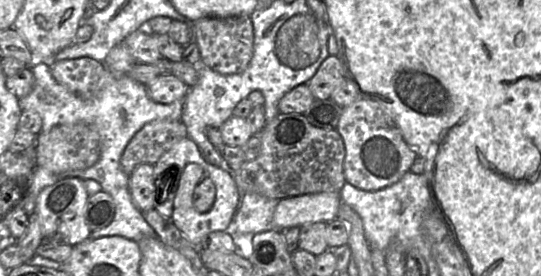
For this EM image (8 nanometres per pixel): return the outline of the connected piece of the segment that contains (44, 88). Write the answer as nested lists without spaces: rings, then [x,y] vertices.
[[[42,61],[30,67],[35,78],[35,85],[27,96],[19,99],[20,108],[22,111],[34,110],[41,116],[43,122],[41,132],[48,132],[52,127],[61,124],[83,122],[94,125],[101,138],[101,154],[93,166],[83,170],[69,171],[63,175],[56,175],[40,166],[35,166],[23,208],[27,216],[35,211],[37,197],[45,187],[54,184],[62,176],[74,176],[82,180],[97,181],[101,184],[102,191],[110,194],[115,203],[115,215],[112,222],[102,229],[92,231],[89,238],[97,239],[117,235],[139,242],[144,238],[157,237],[141,211],[134,206],[129,191],[129,176],[123,171],[120,160],[129,141],[146,123],[154,120],[180,120],[184,98],[168,104],[156,103],[149,98],[144,84],[133,80],[128,75],[116,77],[105,65],[96,83],[96,94],[84,98],[59,84],[52,76],[50,65],[50,62]]]

